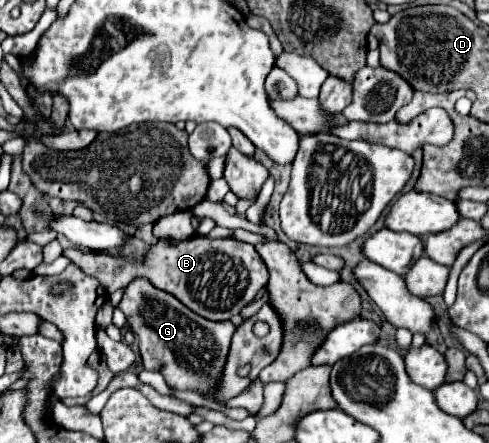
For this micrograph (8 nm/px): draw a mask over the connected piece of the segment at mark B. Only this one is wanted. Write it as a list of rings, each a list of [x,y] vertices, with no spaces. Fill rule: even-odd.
[[[192,236],[176,244],[158,240],[144,264],[132,264],[124,258],[112,258],[106,254],[86,254],[78,248],[64,250],[64,256],[78,264],[78,268],[82,268],[88,276],[98,278],[108,292],[124,288],[130,278],[144,276],[154,286],[174,294],[190,310],[210,320],[230,320],[234,314],[240,314],[240,310],[248,306],[268,282],[266,264],[258,258],[256,248],[236,238],[212,240],[206,236]]]

